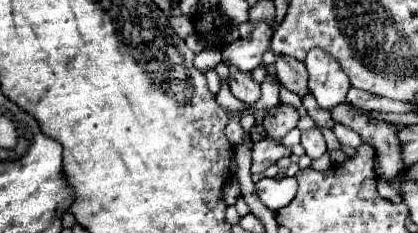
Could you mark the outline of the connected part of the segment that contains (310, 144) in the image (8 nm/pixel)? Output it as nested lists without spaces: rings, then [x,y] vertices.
[[[319,128],[301,132],[301,146],[305,148],[309,158],[321,158],[327,152],[327,144],[325,144],[325,138],[319,132]]]

